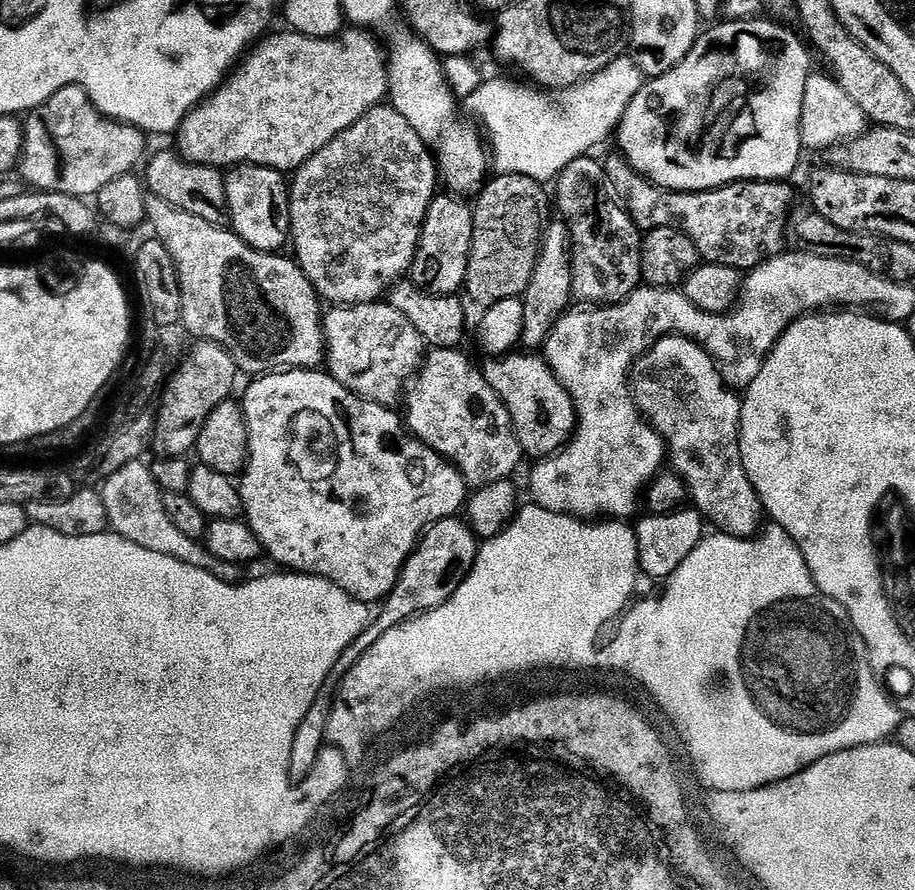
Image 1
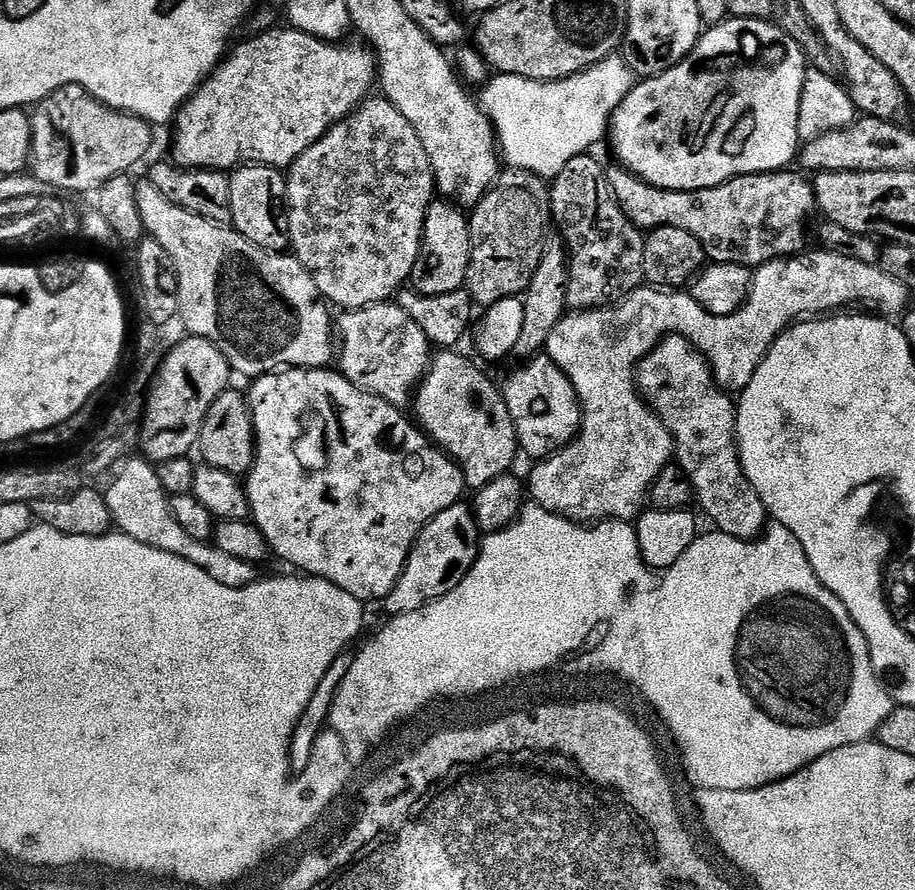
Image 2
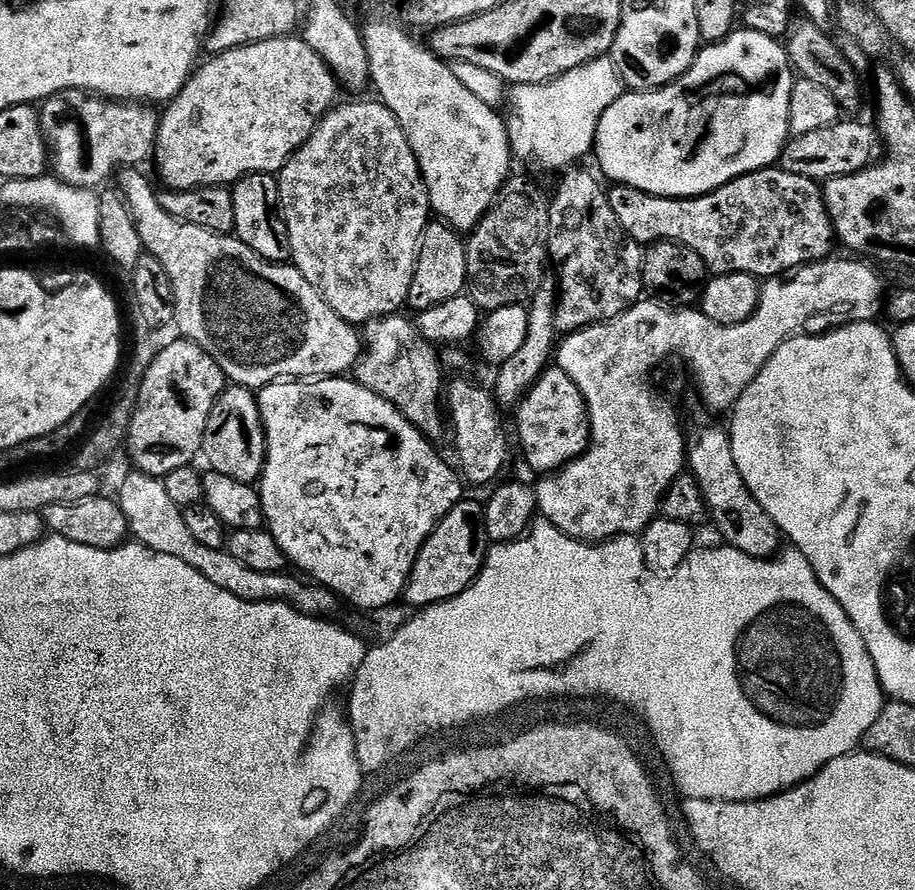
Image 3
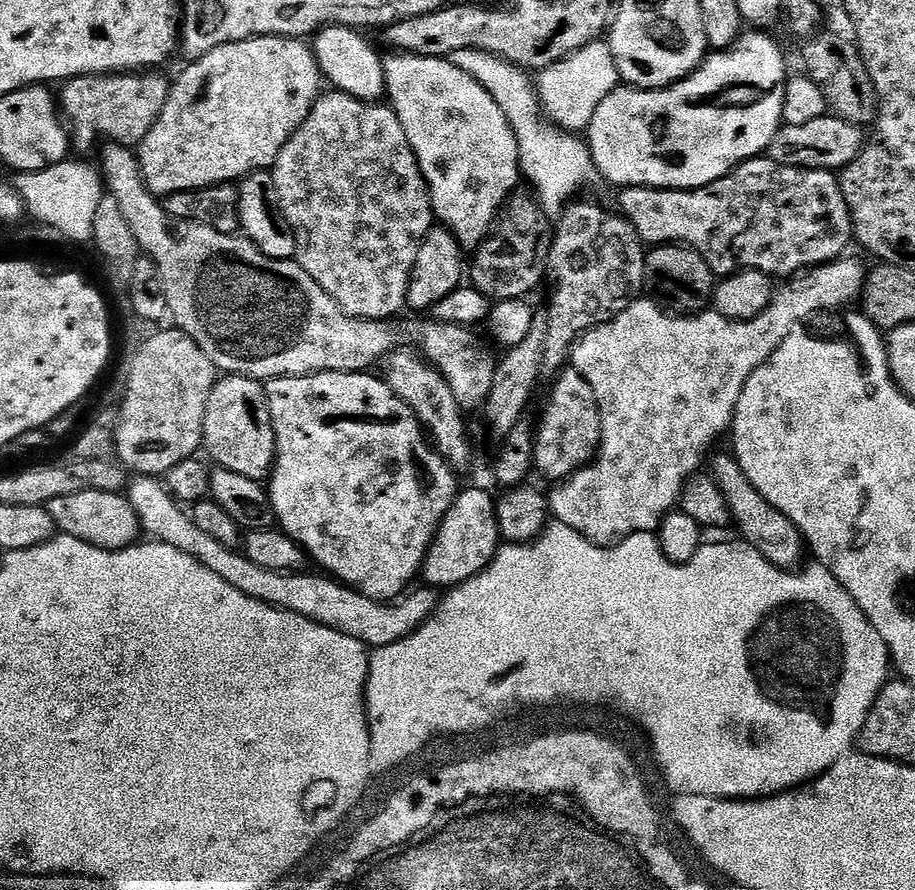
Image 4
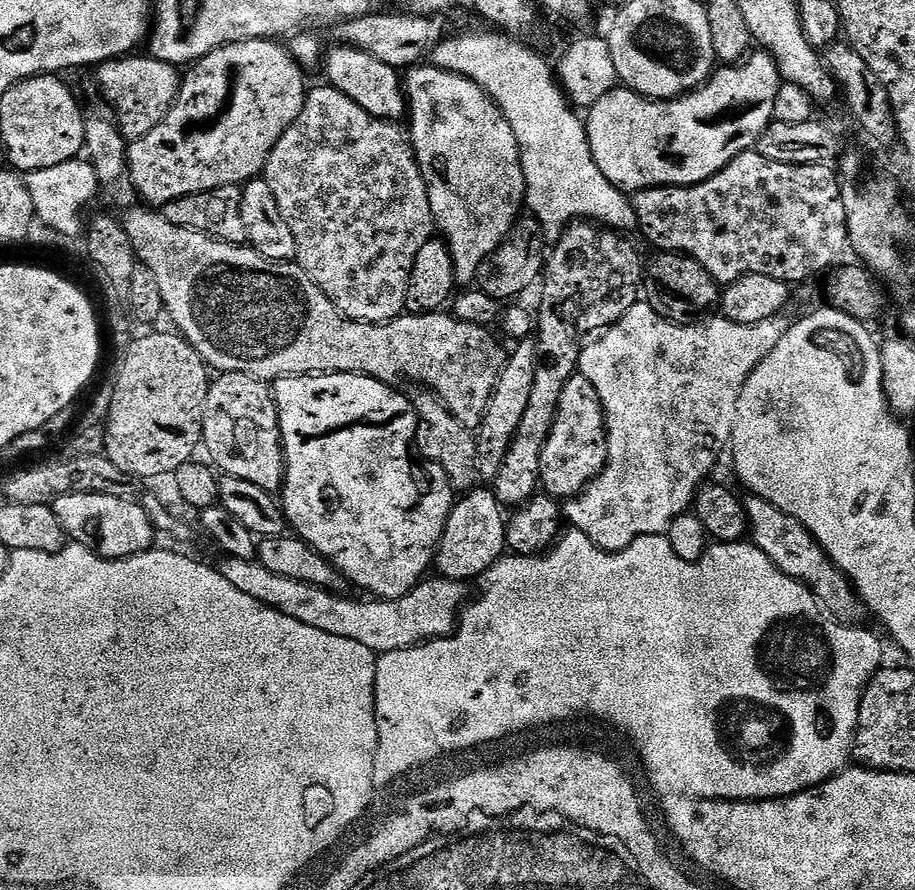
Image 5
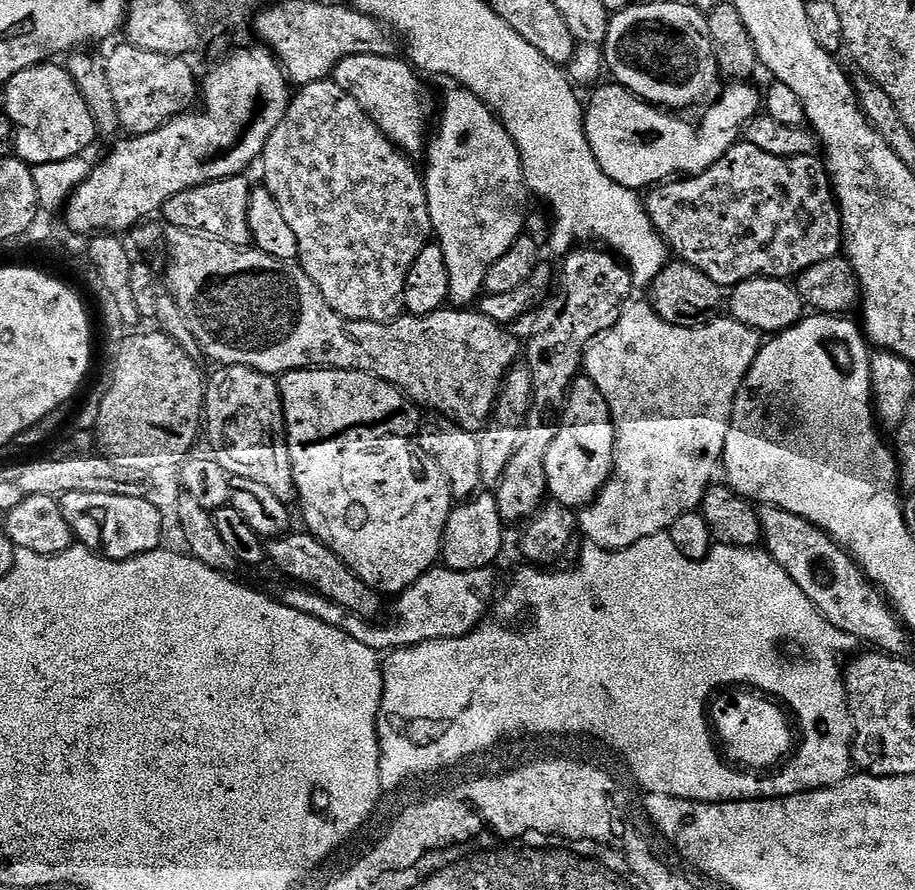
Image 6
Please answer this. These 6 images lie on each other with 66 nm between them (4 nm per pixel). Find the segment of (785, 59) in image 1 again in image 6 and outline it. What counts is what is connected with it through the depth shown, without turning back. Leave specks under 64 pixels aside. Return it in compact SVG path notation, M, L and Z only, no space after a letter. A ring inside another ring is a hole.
M736 82L728 86L732 88L726 89L724 93L721 91L715 97L715 100L717 99L716 104L709 103L707 105L707 108L709 108L708 113L704 116L704 121L695 128L690 121L679 120L676 117L679 115L641 100L640 97L628 91L621 84L607 83L601 83L595 89L597 92L589 100L586 100L584 133L590 142L590 150L598 162L598 166L602 166L604 173L615 184L621 184L623 188L648 190L653 186L671 181L681 174L689 177L705 172L706 169L717 164L730 151L733 144L741 139L742 133L747 129L752 119L761 115L762 112L761 89L759 92L758 89L751 88L753 86L751 83Z

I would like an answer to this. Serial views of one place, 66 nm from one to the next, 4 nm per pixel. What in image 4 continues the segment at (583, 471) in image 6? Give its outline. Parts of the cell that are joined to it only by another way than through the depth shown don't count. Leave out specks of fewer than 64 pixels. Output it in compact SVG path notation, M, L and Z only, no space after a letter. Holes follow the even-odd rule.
M568 366L555 377L556 385L544 404L544 417L536 428L536 458L534 468L551 482L563 482L579 468L592 463L600 450L602 438L602 422L598 402L594 398L594 390L590 390L590 382L582 378L575 368Z

